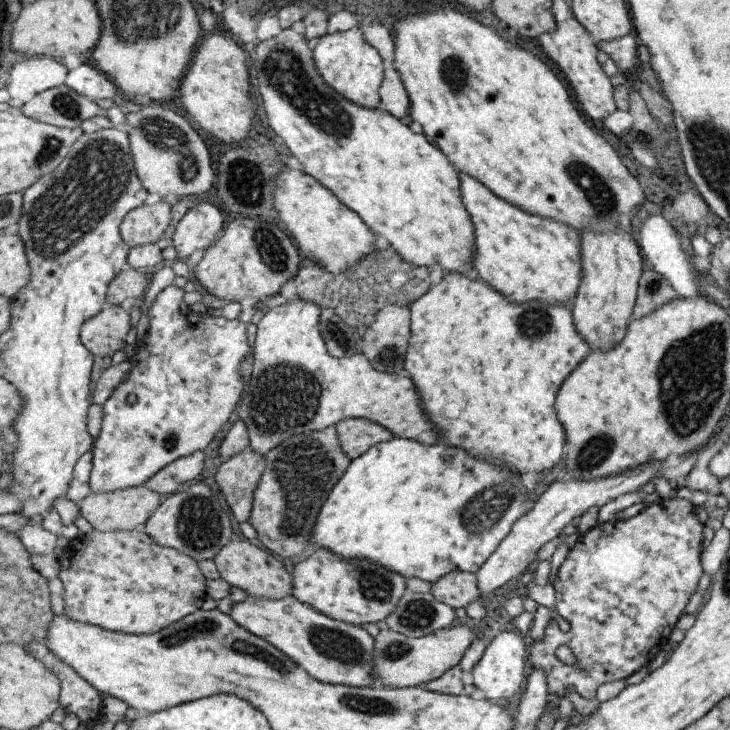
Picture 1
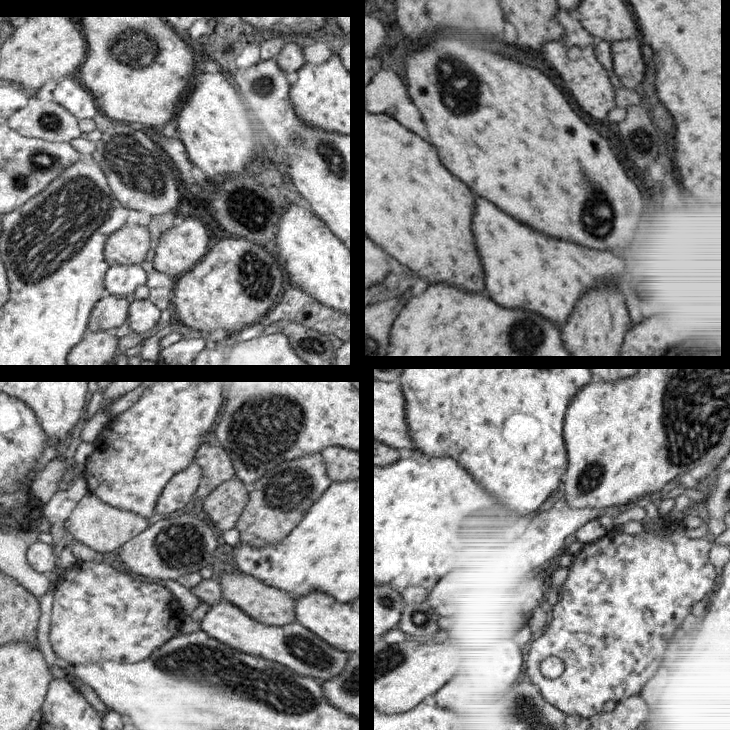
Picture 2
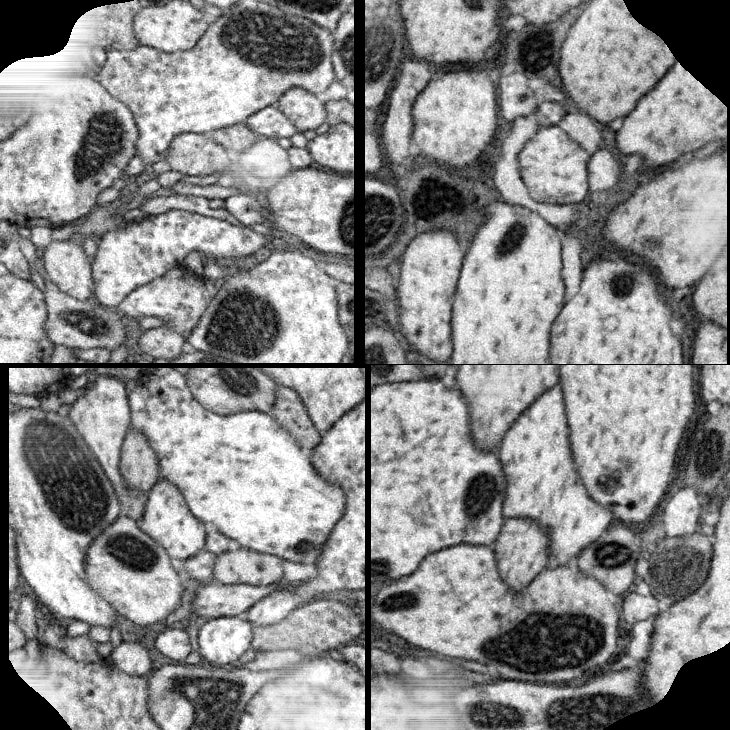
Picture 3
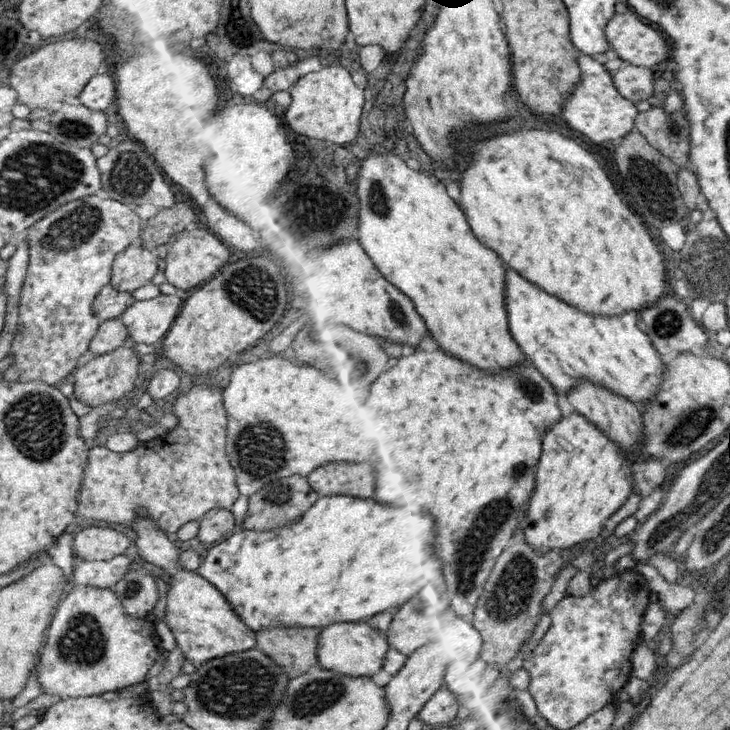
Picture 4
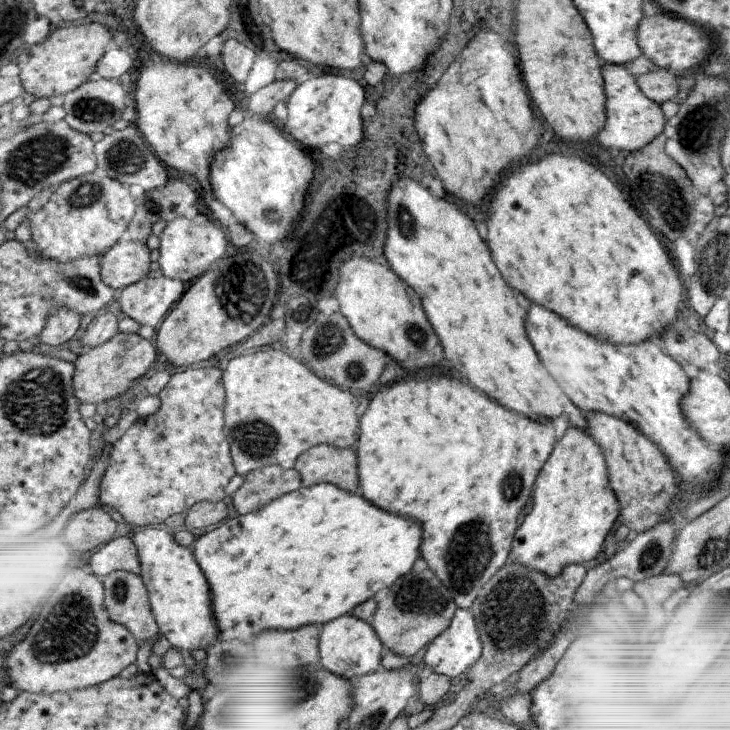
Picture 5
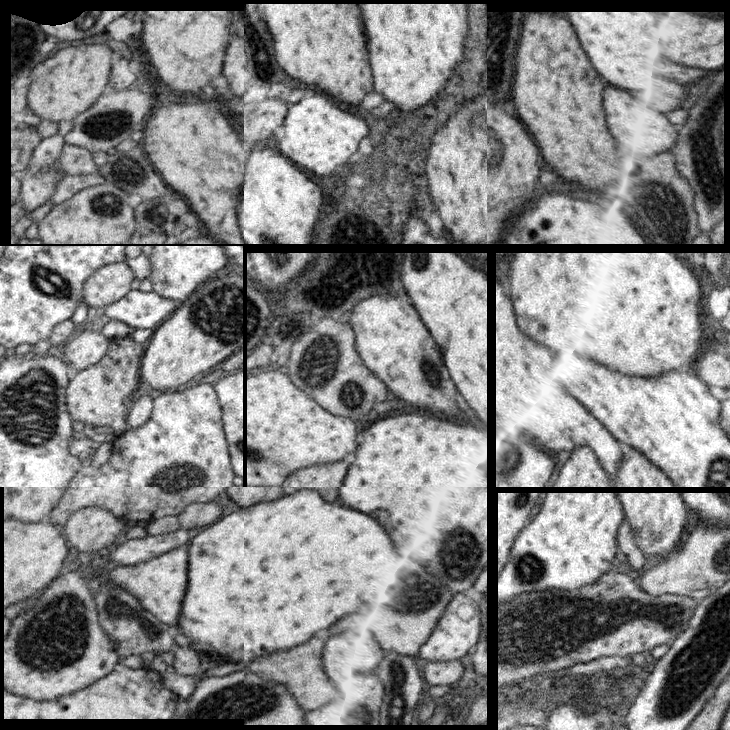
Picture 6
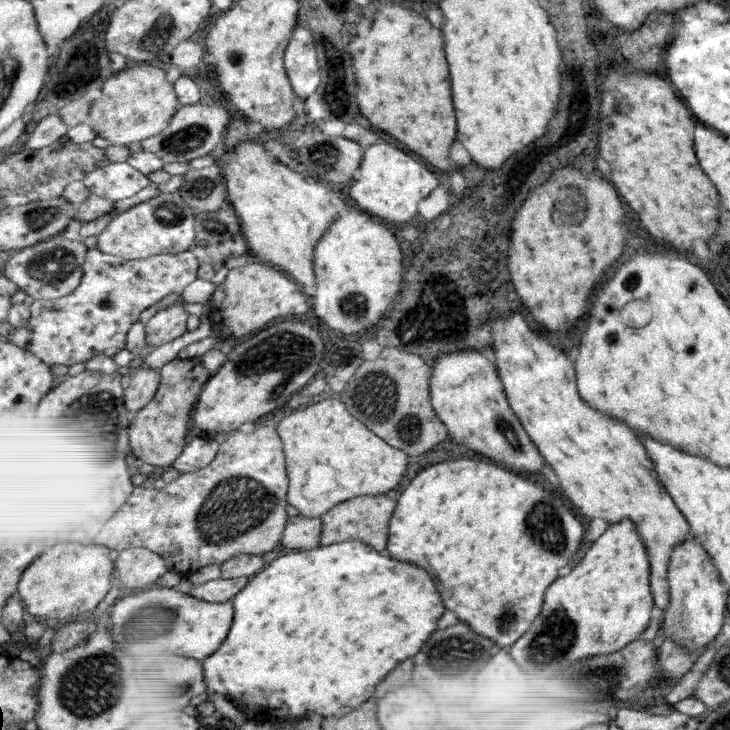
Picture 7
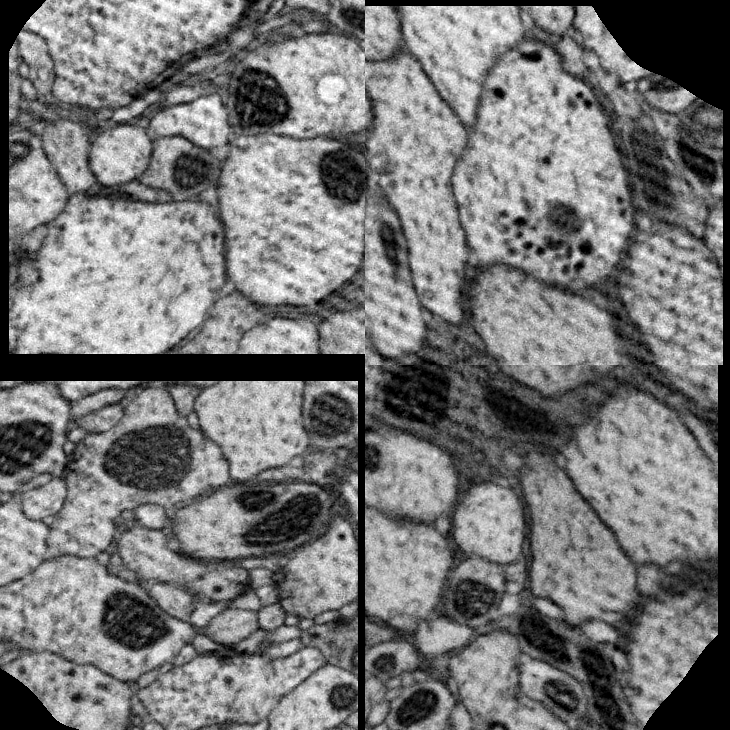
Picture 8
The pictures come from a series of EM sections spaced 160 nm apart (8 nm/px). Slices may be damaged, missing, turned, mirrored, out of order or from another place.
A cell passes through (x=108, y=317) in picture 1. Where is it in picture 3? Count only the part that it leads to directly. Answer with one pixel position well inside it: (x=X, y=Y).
(x=191, y=155)

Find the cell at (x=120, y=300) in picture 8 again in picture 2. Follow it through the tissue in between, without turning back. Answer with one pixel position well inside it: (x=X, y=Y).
(x=410, y=525)

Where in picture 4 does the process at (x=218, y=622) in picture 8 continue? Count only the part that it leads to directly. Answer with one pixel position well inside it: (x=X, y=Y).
(x=137, y=267)

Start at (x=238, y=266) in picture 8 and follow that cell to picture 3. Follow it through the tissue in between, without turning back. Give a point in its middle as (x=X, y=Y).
(x=403, y=458)

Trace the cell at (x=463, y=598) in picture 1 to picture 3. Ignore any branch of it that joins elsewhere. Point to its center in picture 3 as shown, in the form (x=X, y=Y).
(x=240, y=566)

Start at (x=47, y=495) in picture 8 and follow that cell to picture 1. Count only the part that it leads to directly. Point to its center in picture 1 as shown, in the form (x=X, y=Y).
(x=128, y=510)

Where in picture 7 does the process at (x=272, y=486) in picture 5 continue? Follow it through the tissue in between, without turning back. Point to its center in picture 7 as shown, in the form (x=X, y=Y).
(x=302, y=534)

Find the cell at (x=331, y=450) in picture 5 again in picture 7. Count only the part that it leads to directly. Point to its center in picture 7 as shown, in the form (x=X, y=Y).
(x=367, y=520)

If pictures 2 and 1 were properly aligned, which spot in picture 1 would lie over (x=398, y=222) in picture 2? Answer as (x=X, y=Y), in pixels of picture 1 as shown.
(x=407, y=231)

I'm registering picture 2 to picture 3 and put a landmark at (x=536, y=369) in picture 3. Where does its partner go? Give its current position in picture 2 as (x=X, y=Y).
(x=468, y=235)

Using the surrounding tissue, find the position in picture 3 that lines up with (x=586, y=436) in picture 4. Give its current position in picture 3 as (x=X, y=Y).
(x=467, y=582)

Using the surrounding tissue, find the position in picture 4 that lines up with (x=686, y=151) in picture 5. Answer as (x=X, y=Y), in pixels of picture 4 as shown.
(x=677, y=150)

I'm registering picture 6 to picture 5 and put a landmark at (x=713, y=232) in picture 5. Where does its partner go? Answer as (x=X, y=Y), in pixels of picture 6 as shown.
(x=709, y=238)

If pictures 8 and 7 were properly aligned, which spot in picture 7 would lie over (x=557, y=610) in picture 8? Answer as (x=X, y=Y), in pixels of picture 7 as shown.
(x=365, y=88)

